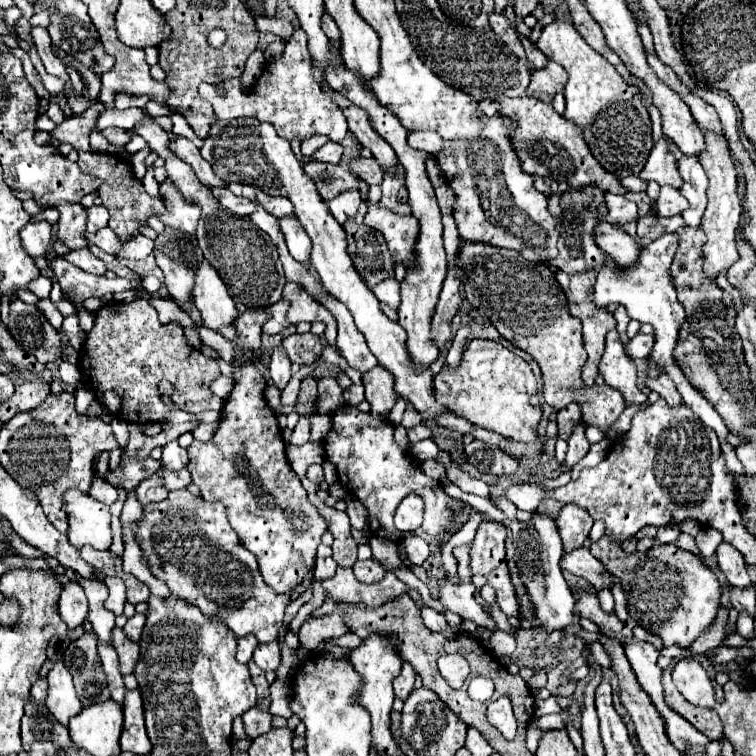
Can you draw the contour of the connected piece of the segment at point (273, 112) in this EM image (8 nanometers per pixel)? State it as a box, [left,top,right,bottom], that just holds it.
[200,28,348,142]

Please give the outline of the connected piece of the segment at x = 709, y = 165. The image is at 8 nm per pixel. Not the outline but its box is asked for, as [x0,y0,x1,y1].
[698,128,742,278]

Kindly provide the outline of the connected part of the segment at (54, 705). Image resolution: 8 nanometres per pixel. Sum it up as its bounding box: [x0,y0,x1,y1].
[46,660,82,726]

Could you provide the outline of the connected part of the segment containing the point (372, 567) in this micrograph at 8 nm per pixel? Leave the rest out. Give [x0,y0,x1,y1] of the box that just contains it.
[352,560,382,584]

